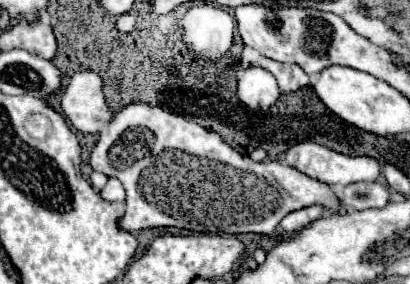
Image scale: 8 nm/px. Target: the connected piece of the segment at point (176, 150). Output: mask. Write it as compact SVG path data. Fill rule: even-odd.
M80 71L70 77L68 87L62 93L62 111L73 127L83 133L99 133L100 139L90 153L90 165L94 171L100 171L108 177L122 181L126 189L126 215L120 221L120 227L126 231L140 231L152 227L180 227L196 233L260 233L274 237L278 223L292 211L322 205L332 213L342 209L334 189L322 181L316 181L290 165L280 161L252 161L248 155L238 153L226 145L218 133L206 131L204 127L186 121L176 113L168 113L162 107L150 105L126 105L122 111L110 111L104 95L102 81L94 71Z

